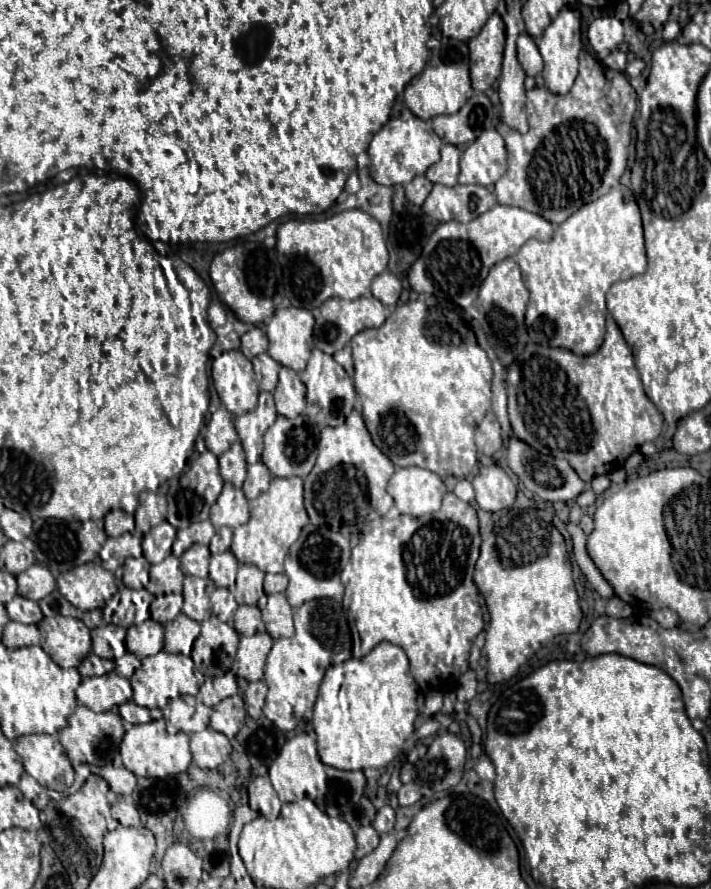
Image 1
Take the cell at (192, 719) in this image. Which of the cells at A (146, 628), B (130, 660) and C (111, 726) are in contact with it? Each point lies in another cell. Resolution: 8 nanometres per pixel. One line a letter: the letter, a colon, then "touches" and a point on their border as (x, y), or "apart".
A: apart
B: apart
C: apart

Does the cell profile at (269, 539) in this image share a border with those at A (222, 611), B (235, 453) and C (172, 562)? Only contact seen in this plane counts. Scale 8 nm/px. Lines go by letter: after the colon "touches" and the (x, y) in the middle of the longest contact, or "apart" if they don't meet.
A: apart
B: apart
C: apart

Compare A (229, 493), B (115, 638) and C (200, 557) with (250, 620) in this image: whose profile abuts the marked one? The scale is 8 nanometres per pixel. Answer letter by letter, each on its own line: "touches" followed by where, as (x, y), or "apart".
A: apart
B: apart
C: apart

